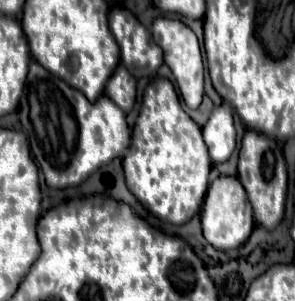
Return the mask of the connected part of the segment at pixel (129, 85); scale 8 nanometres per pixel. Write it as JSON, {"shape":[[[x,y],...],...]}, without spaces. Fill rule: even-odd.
{"shape":[[[120,65],[116,67],[116,71],[112,73],[112,79],[108,79],[106,85],[106,95],[122,109],[122,111],[130,111],[136,99],[136,79],[130,75],[130,71]]]}

